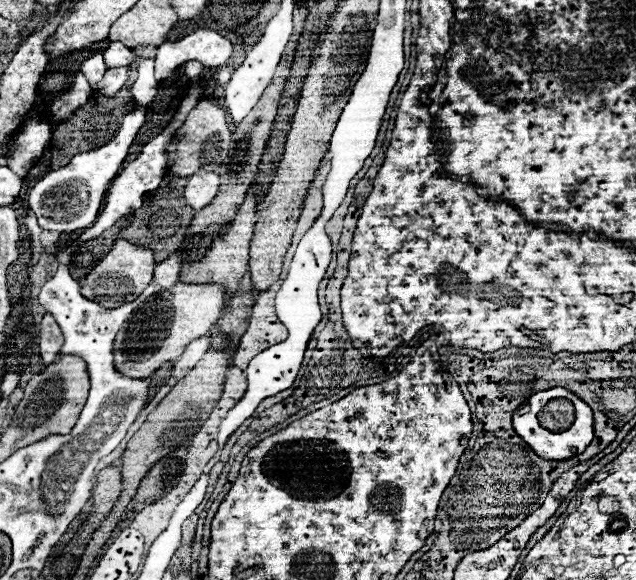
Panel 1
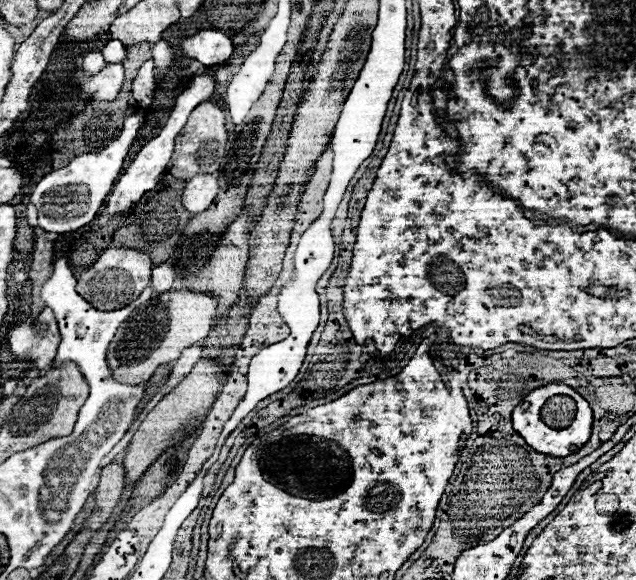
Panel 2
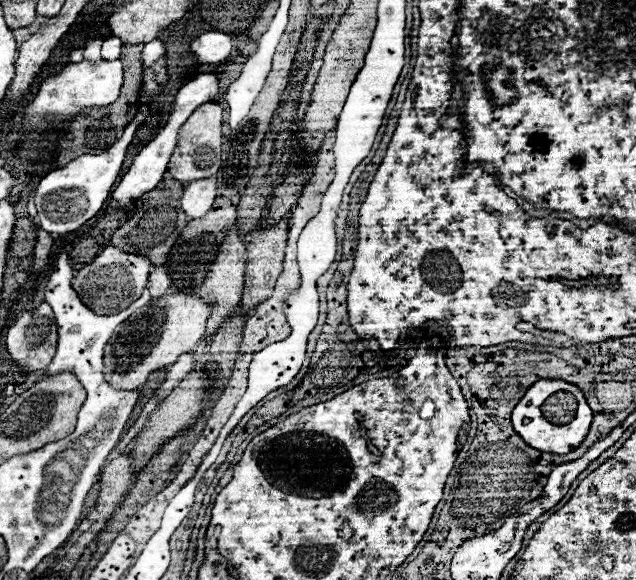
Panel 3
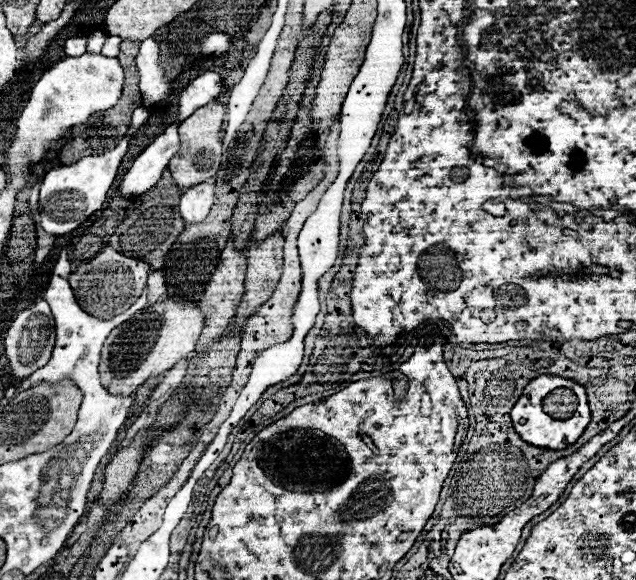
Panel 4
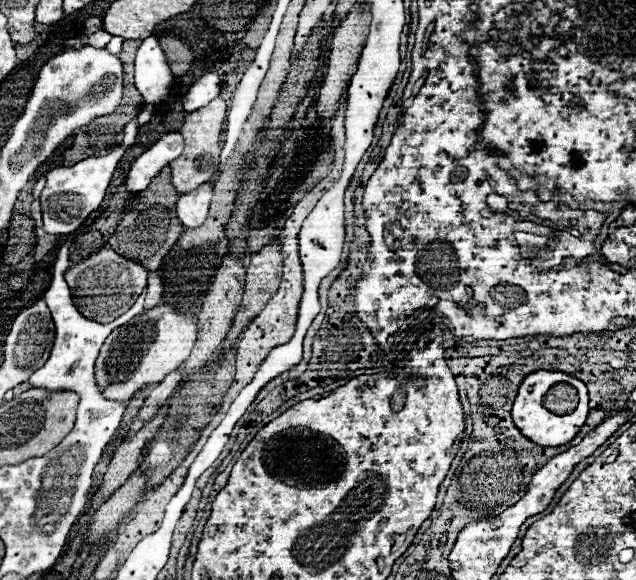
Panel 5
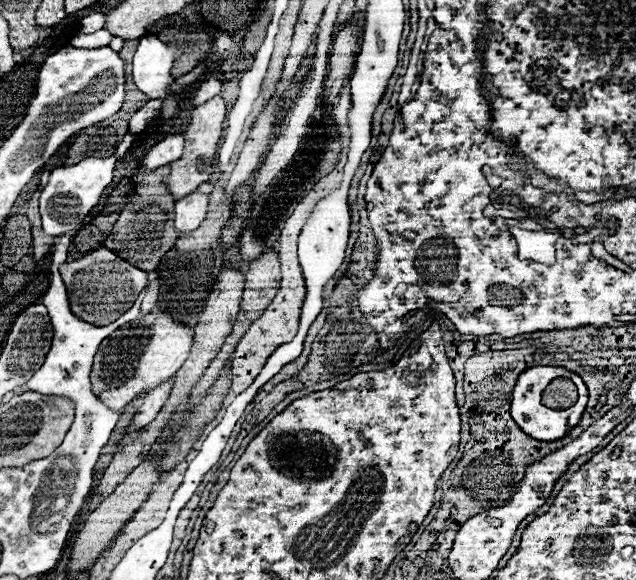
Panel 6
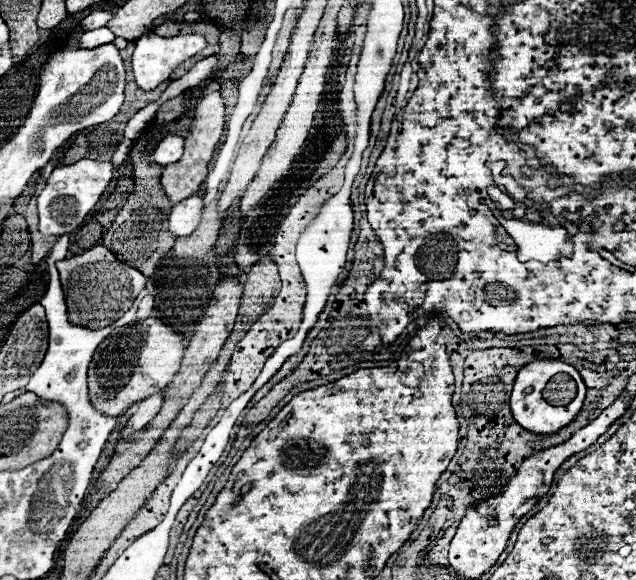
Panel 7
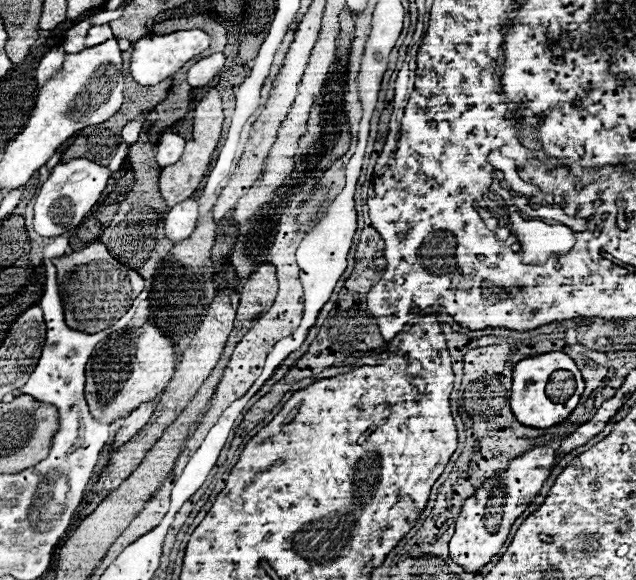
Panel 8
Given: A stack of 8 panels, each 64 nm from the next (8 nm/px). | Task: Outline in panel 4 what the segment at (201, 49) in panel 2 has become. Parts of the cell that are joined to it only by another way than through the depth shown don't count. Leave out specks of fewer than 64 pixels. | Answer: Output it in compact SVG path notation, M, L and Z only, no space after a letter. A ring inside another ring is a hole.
M214 32L214 34L206 36L200 44L204 56L224 56L228 46L230 46L230 40L224 32Z

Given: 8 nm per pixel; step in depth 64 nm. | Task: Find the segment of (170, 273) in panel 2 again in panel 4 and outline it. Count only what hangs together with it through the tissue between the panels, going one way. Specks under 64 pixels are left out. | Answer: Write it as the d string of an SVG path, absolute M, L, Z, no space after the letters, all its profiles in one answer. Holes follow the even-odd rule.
M154 270L150 276L148 276L148 304L156 304L160 300L160 296L166 292L166 282L164 282L164 276L160 270Z

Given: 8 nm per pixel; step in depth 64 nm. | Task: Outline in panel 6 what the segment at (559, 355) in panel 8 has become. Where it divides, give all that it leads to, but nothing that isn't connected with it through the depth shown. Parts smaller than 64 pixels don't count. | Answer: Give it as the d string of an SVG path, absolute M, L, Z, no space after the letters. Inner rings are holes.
M532 366L528 370L524 370L516 382L516 388L512 392L512 418L514 422L526 432L530 434L532 438L538 438L538 440L558 440L562 436L566 436L572 428L574 428L574 422L580 422L582 418L582 412L586 408L586 402L588 402L588 390L582 382L582 378L568 370L568 368L562 368L562 366ZM554 378L570 378L574 384L578 384L578 400L570 406L570 408L564 408L564 410L552 410L548 406L542 404L542 392L544 388L554 380Z

